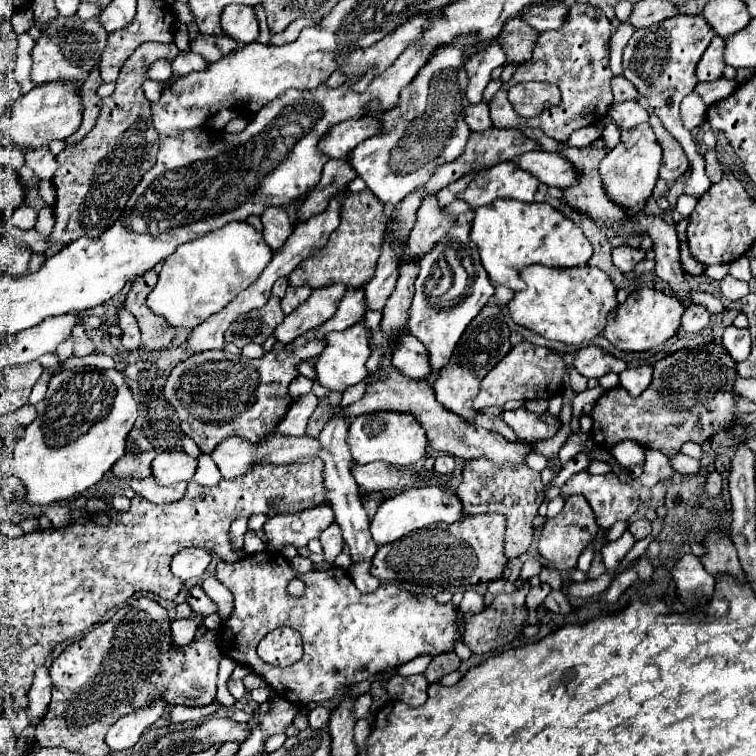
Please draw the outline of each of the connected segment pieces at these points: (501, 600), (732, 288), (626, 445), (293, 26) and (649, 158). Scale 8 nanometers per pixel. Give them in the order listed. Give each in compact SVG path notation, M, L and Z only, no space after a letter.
M528 586L522 590L514 590L512 594L498 594L494 602L482 610L482 614L466 618L463 624L463 640L466 646L474 654L488 654L500 646L510 644L514 638L518 638L524 626L528 624L528 608L524 604L526 594L528 594Z
M730 274L724 276L724 280L720 282L720 292L726 300L730 302L738 302L740 298L744 298L750 290L748 290L748 282L740 282L736 278L732 278Z
M624 440L618 442L616 446L608 448L608 452L616 458L616 462L624 468L630 468L634 464L640 464L644 460L644 446L640 446L638 442L632 440Z
M298 18L298 20L294 20L294 22L290 22L290 24L284 28L284 32L272 34L272 38L270 38L268 44L272 44L272 46L290 44L290 42L294 42L294 40L298 38L298 34L300 34L300 30L302 30L304 26L306 26L306 20L304 20L304 18Z
M648 122L638 124L634 130L620 130L618 146L610 150L606 158L600 162L600 174L608 196L626 208L638 208L642 202L646 206L656 186L658 170L660 170L660 144Z

